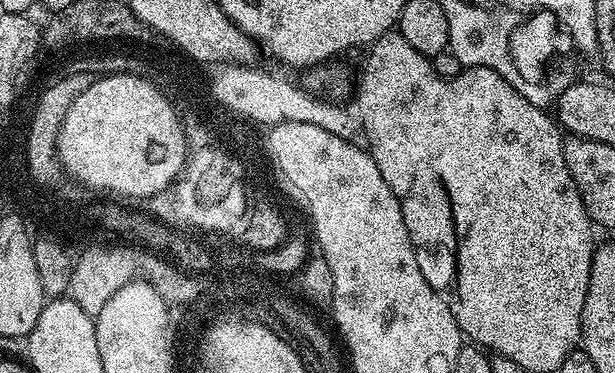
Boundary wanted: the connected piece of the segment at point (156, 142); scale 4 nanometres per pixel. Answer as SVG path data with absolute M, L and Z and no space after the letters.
M102 75L100 78L94 79L88 86L87 90L83 90L83 94L79 94L79 98L75 98L75 102L71 106L71 110L67 110L67 118L63 118L63 126L57 135L57 158L61 161L61 167L66 173L69 172L78 180L78 185L86 184L89 188L106 188L109 192L118 192L121 196L134 196L135 199L144 201L159 194L181 174L182 169L186 165L187 159L187 137L186 129L183 127L183 120L177 117L174 105L171 103L168 95L164 96L162 89L158 85L150 82L144 76L138 75Z

